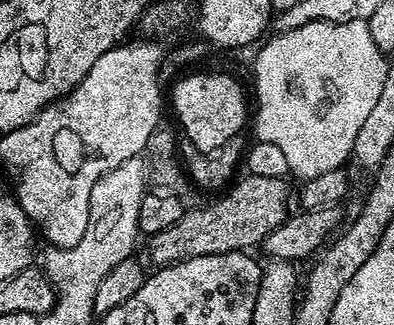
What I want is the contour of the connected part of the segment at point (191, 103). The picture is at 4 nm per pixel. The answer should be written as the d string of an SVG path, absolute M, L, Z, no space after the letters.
M199 71L196 75L187 75L172 91L169 91L169 103L175 106L175 115L179 118L179 123L183 126L183 131L187 134L187 143L199 151L212 151L225 141L229 141L233 136L240 134L244 129L243 122L248 122L249 107L247 111L247 99L243 96L243 87L231 75L226 75L223 71Z

